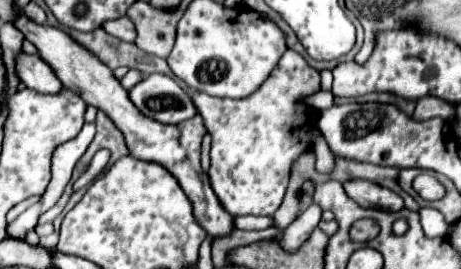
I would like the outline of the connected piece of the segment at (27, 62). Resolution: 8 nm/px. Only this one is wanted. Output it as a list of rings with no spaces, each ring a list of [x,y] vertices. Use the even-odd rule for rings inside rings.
[[[20,52],[16,56],[16,76],[24,86],[42,94],[50,94],[50,90],[59,92],[62,88],[56,74],[50,70],[50,66],[46,66],[46,62],[38,54],[30,56]]]

